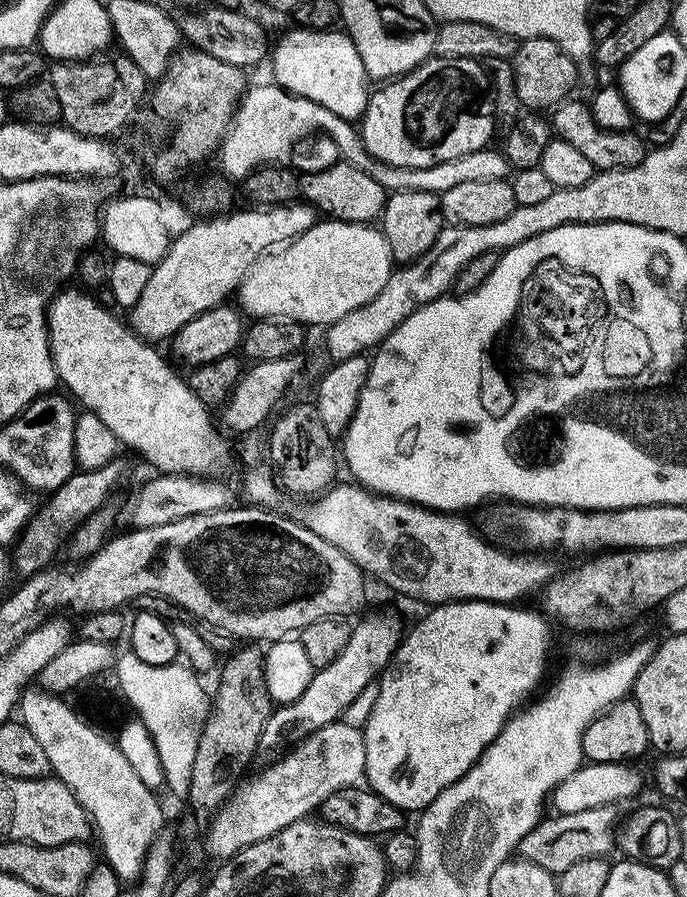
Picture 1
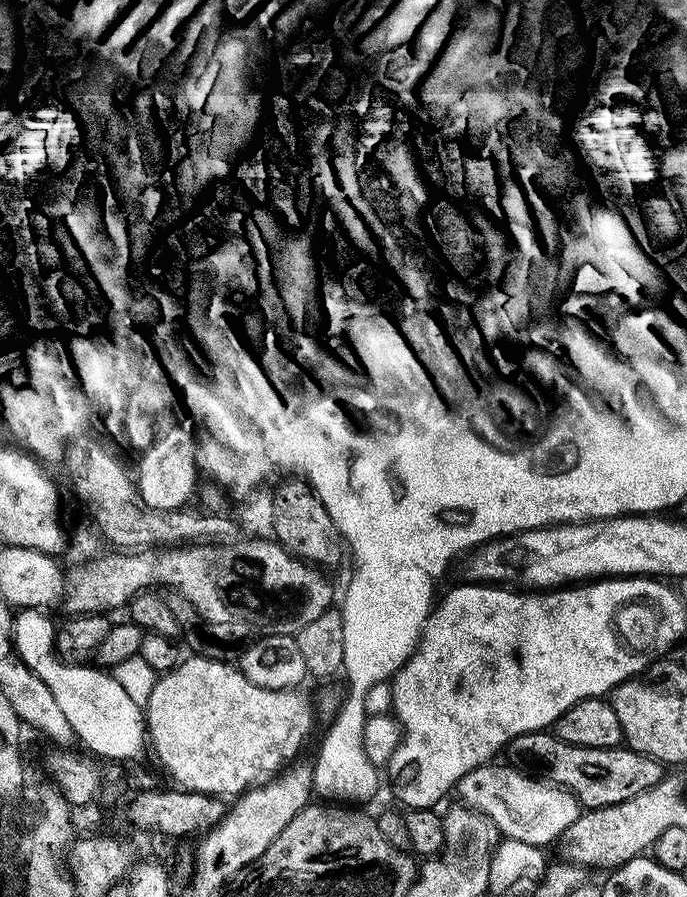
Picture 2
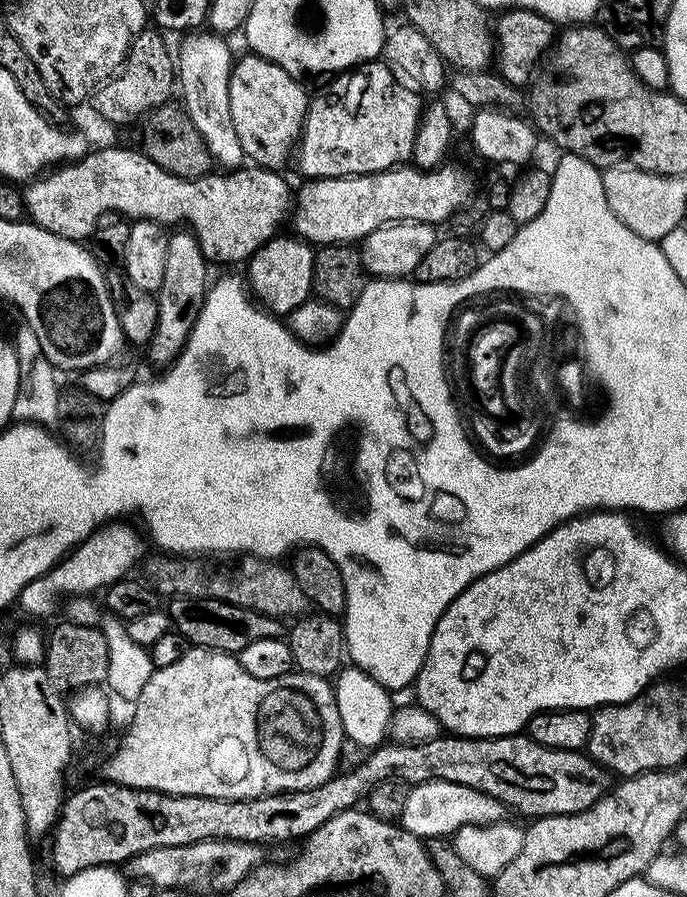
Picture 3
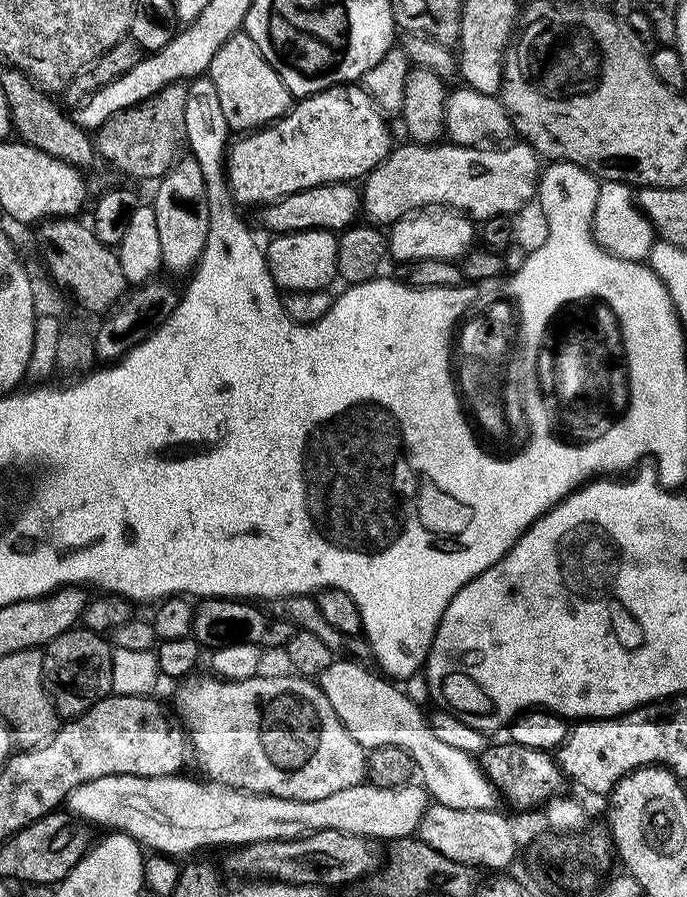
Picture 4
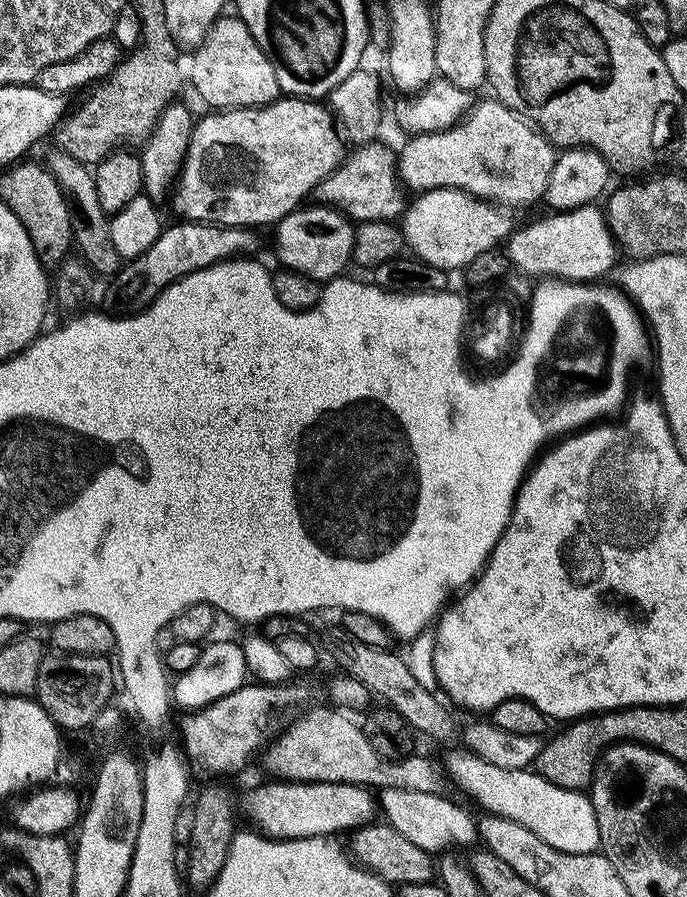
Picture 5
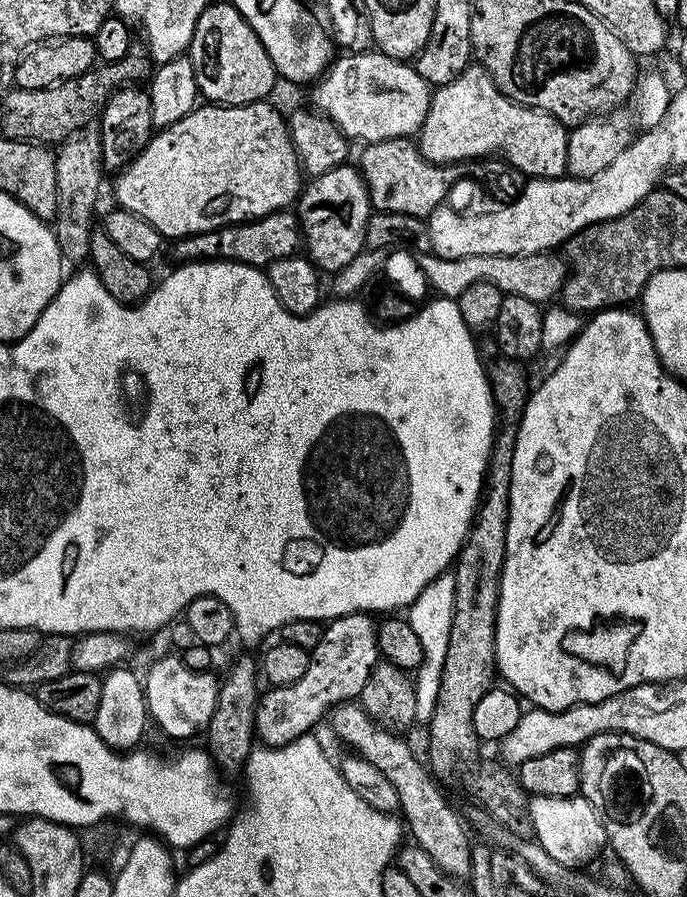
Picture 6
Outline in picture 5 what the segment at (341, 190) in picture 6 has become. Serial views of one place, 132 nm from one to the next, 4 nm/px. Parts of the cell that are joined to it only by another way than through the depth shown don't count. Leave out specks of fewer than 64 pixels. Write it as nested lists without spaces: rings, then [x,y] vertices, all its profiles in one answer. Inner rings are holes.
[[[301,206],[296,211],[286,214],[274,225],[276,232],[276,256],[283,267],[294,270],[298,274],[306,274],[306,278],[314,278],[321,282],[335,280],[345,275],[347,264],[353,263],[354,234],[353,221],[344,213],[331,206]]]

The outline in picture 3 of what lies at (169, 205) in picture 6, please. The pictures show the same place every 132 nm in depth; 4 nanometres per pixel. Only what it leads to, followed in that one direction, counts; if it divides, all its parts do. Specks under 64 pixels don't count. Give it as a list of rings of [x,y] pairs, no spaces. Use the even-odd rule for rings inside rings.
[[[382,60],[369,61],[361,68],[349,69],[341,72],[324,88],[321,96],[313,95],[308,101],[308,112],[304,116],[304,129],[300,131],[298,147],[294,152],[294,160],[300,163],[300,172],[308,180],[337,180],[340,176],[364,176],[366,173],[384,172],[387,169],[399,167],[402,163],[411,159],[413,142],[420,124],[420,118],[424,113],[424,105],[419,98],[421,95],[413,88],[400,86],[392,68]]]

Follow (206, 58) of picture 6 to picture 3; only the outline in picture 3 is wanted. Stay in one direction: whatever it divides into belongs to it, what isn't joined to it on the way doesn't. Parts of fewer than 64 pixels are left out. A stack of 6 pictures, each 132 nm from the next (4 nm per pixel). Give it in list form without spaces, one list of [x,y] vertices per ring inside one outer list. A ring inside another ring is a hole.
[[[247,54],[235,61],[228,83],[230,96],[230,118],[234,122],[234,134],[238,134],[240,143],[239,151],[249,156],[249,161],[263,166],[268,170],[280,170],[287,160],[293,155],[300,139],[300,131],[304,129],[304,116],[308,112],[309,93],[304,93],[304,88],[299,79],[290,75],[282,66],[270,62],[266,58],[255,54]]]

